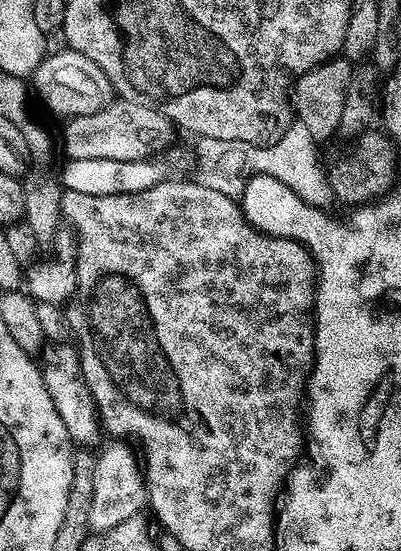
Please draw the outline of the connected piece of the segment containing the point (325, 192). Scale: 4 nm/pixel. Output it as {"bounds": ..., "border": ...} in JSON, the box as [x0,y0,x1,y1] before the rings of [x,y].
{"bounds":[239,121,334,208],"border":[[[294,121],[287,128],[287,132],[278,142],[267,146],[252,146],[249,142],[239,140],[239,150],[245,152],[247,150],[247,164],[251,168],[257,168],[257,174],[266,174],[275,180],[282,182],[287,188],[297,194],[299,200],[305,201],[309,198],[306,205],[314,208],[329,208],[325,206],[334,205],[333,189],[329,183],[329,175],[326,167],[321,167],[321,162],[317,159],[318,143],[313,141],[311,132],[307,132],[307,128],[303,128],[303,124]]]}

